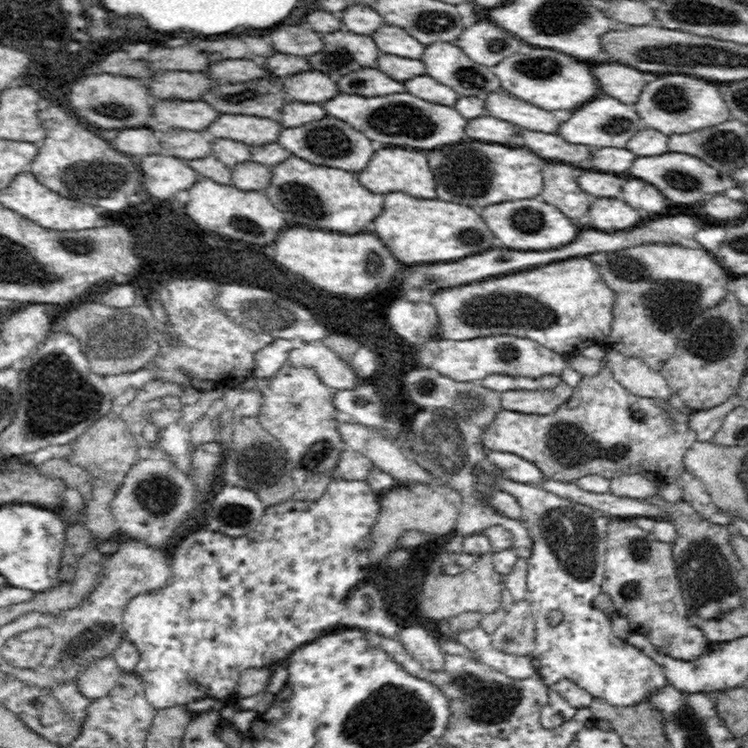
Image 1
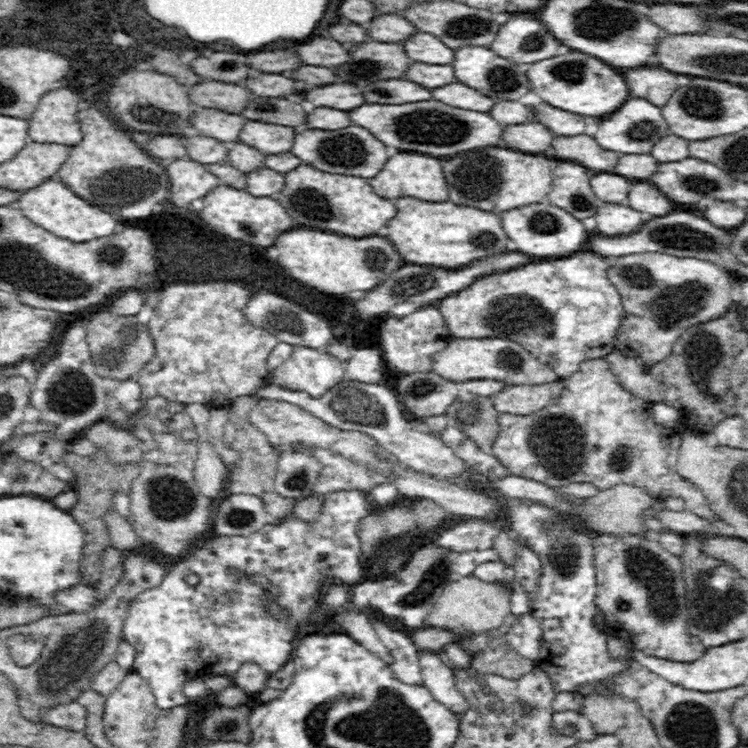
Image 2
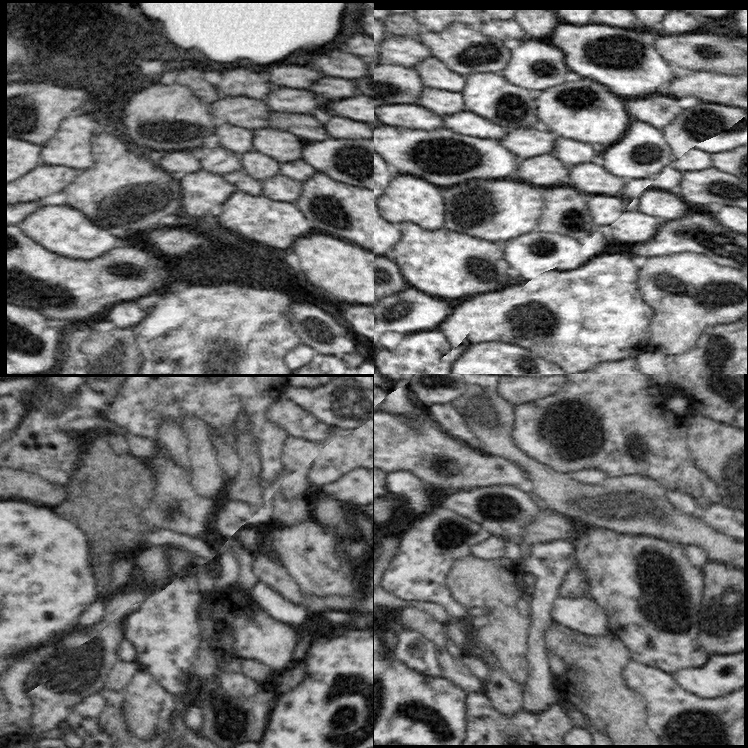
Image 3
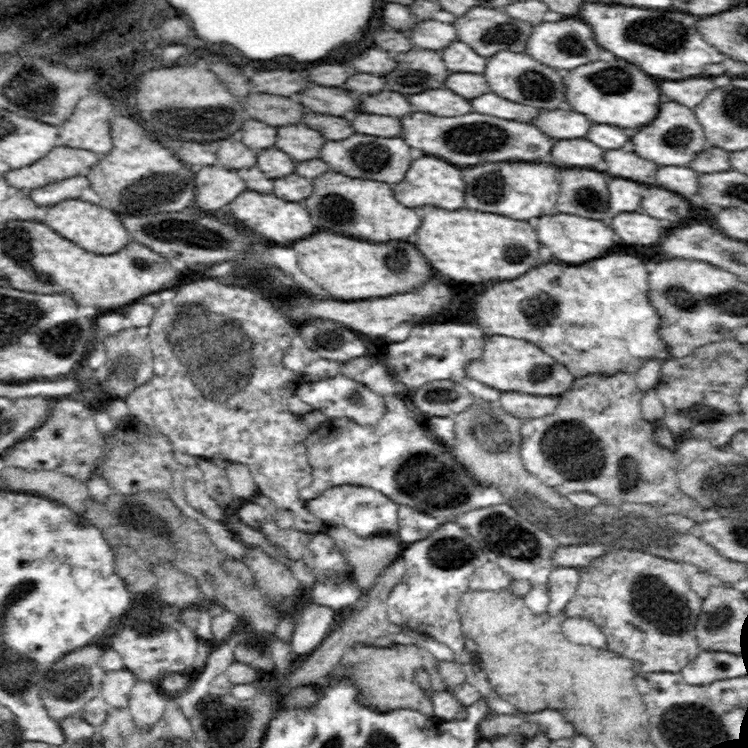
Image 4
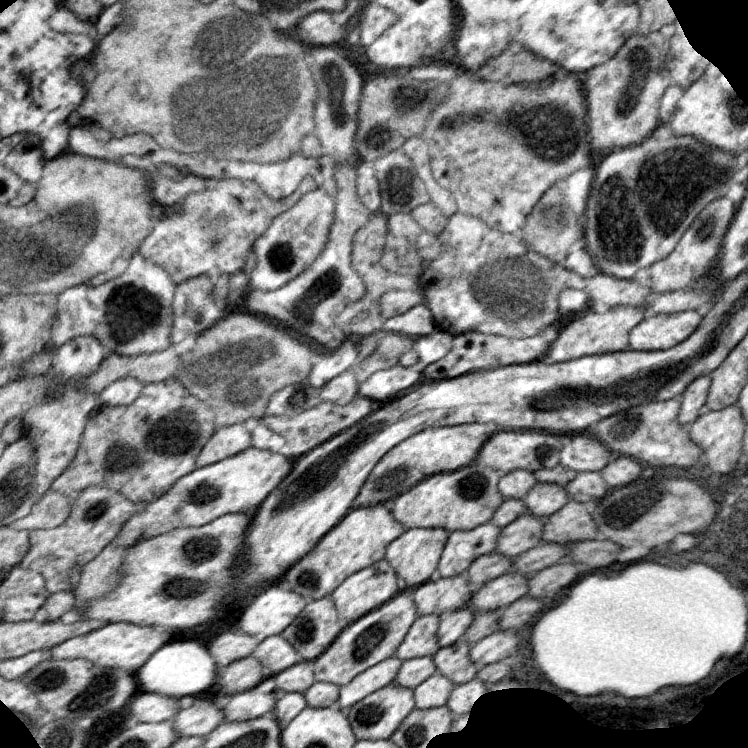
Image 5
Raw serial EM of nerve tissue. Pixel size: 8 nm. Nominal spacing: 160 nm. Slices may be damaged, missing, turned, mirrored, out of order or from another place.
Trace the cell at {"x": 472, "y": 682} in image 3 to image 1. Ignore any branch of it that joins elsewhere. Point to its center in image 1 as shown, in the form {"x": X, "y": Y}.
{"x": 418, "y": 640}

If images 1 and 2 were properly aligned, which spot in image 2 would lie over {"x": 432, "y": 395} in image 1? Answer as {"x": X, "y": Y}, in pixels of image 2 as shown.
{"x": 418, "y": 396}

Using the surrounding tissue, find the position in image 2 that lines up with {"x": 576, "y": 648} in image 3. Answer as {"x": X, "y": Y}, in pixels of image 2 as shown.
{"x": 574, "y": 661}

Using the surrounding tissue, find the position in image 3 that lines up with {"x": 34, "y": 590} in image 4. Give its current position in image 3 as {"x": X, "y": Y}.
{"x": 24, "y": 595}

